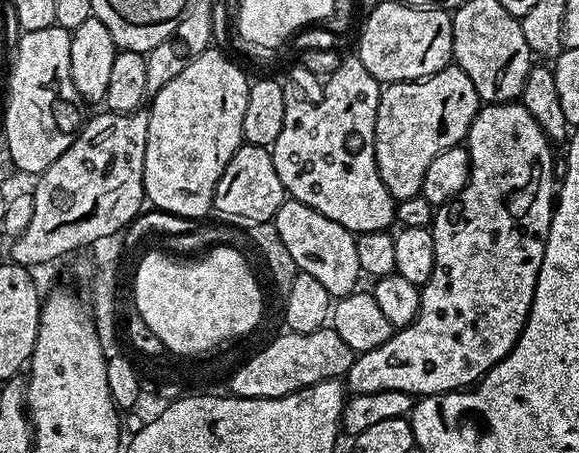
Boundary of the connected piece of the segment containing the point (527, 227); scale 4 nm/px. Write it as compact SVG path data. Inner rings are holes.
M520 101L511 103L490 103L482 106L477 112L475 121L471 125L467 136L467 150L469 152L469 180L467 185L455 198L448 203L440 204L436 208L431 224L433 240L435 241L435 269L431 277L421 288L421 304L419 313L412 323L394 330L393 335L379 349L360 352L354 358L347 376L347 387L353 395L366 395L380 391L402 391L414 397L426 395L442 395L444 391L460 391L468 389L486 375L517 343L531 309L531 301L535 297L535 285L539 281L539 269L543 265L543 253L547 245L547 237L553 220L555 206L555 179L553 183L553 151L551 140L543 133L539 121L527 113L527 109Z

